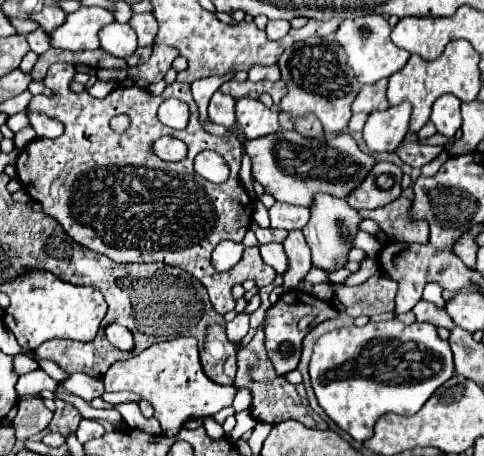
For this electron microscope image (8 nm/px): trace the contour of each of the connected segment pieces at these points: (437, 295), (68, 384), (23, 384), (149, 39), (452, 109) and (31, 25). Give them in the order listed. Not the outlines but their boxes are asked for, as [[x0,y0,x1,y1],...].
[[422,283,445,307],[59,375,103,401],[15,369,58,399],[129,13,157,47],[431,95,461,139],[9,19,40,35]]

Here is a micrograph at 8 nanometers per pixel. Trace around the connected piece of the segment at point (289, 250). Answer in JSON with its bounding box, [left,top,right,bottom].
[283,229,313,291]

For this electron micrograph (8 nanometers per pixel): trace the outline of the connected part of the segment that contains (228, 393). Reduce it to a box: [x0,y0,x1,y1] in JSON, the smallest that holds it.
[103,337,237,435]

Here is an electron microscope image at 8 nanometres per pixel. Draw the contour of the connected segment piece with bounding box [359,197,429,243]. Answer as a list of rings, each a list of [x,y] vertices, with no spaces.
[[[399,197],[385,207],[379,209],[361,209],[359,213],[365,213],[365,219],[377,221],[381,229],[391,239],[399,239],[405,243],[427,243],[429,239],[429,227],[425,221],[411,221],[409,219],[409,207],[411,201],[405,197]]]

